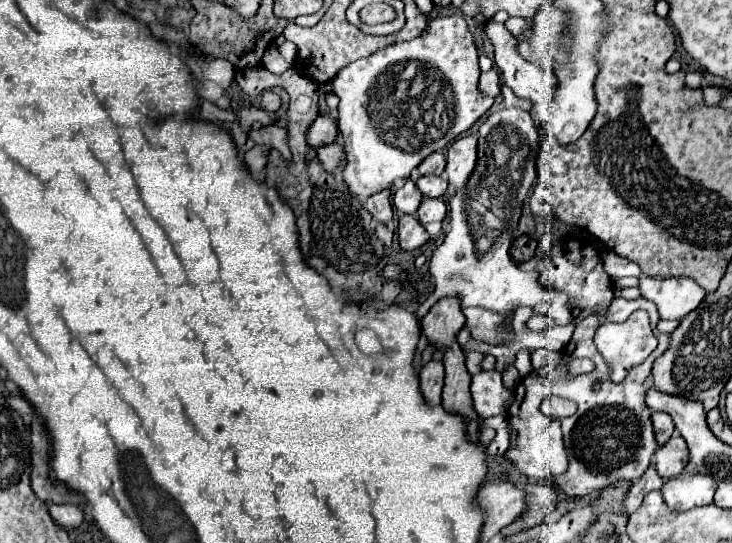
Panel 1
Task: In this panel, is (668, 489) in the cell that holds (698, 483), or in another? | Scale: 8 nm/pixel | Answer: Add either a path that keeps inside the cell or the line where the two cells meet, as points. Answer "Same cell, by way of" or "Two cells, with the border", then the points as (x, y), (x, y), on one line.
Same cell, by way of (683, 489)

